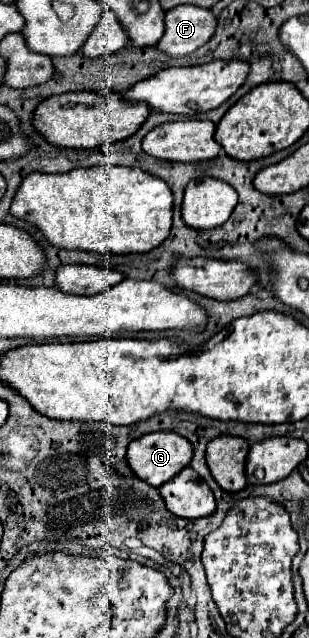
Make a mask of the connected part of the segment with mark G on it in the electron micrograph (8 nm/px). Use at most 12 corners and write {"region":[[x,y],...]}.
{"region":[[153,432],[127,448],[131,470],[163,486],[193,458],[191,442]]}

